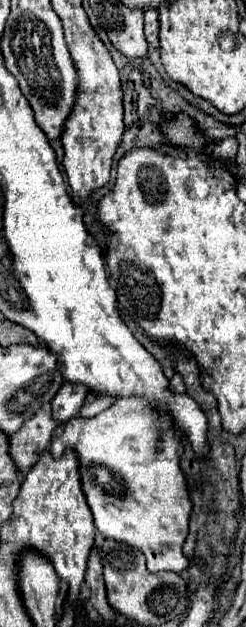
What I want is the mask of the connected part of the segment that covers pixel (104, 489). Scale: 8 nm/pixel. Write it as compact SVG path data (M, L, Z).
M121 398L111 408L93 418L75 416L59 426L61 430L53 434L49 452L53 458L59 458L65 448L75 450L79 458L81 486L95 518L97 532L103 538L127 542L129 546L141 550L147 558L149 572L181 572L187 566L187 558L183 556L181 548L189 532L187 526L191 514L191 500L187 478L181 470L183 444L173 434L171 422L165 416L159 416L157 410L143 398Z

